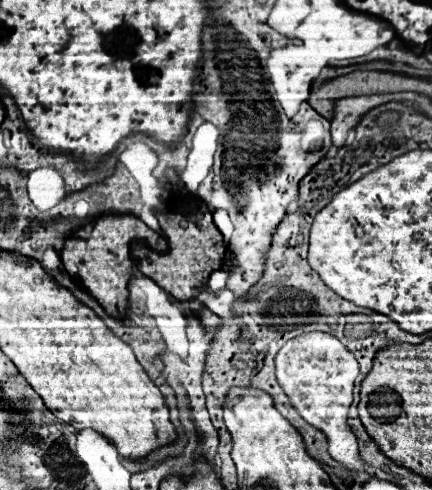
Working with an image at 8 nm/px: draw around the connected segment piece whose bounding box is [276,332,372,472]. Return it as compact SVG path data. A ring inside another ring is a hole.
M306 332L284 344L276 356L276 378L298 414L322 430L328 438L330 456L342 466L356 472L370 472L372 468L360 460L358 438L348 426L348 410L352 404L352 388L358 376L356 356L332 334L328 332Z

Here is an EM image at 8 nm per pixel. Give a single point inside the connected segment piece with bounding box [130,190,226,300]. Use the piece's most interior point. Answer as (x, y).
(195, 248)

